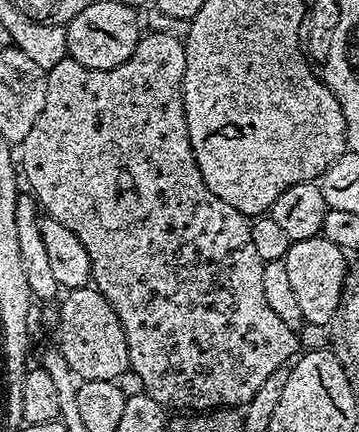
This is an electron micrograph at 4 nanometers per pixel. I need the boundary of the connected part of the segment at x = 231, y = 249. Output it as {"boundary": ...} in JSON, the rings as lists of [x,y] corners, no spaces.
{"boundary":[[[171,30],[149,31],[149,35],[148,32],[141,34],[140,43],[131,57],[109,71],[86,69],[86,65],[78,65],[78,61],[70,57],[47,68],[46,105],[42,105],[38,121],[34,121],[34,129],[30,129],[23,143],[19,144],[18,167],[22,172],[23,182],[24,179],[28,182],[27,190],[36,196],[43,214],[66,225],[66,229],[70,229],[70,233],[74,233],[74,237],[78,237],[78,241],[86,245],[86,253],[90,253],[92,262],[92,283],[102,293],[102,297],[110,301],[114,313],[118,313],[118,321],[122,321],[126,345],[130,349],[128,365],[131,374],[140,378],[140,383],[144,386],[141,387],[143,394],[158,401],[165,409],[176,407],[172,409],[183,409],[188,413],[240,409],[252,400],[258,389],[262,389],[262,384],[270,378],[274,369],[289,366],[290,360],[297,354],[298,335],[271,311],[266,301],[266,293],[262,289],[262,269],[265,264],[254,250],[254,240],[250,237],[251,222],[238,209],[234,209],[234,205],[226,205],[222,197],[214,197],[214,193],[210,193],[206,181],[202,181],[198,161],[194,161],[194,149],[190,145],[184,112],[184,39],[172,35]]]}

